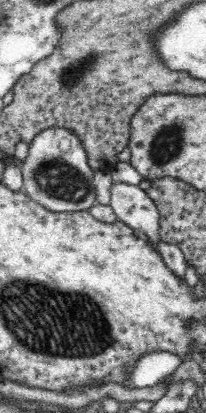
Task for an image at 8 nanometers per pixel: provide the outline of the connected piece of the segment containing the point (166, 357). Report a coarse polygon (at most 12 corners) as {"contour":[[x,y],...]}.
{"contour":[[169,352],[140,356],[128,382],[154,386],[182,362]]}

